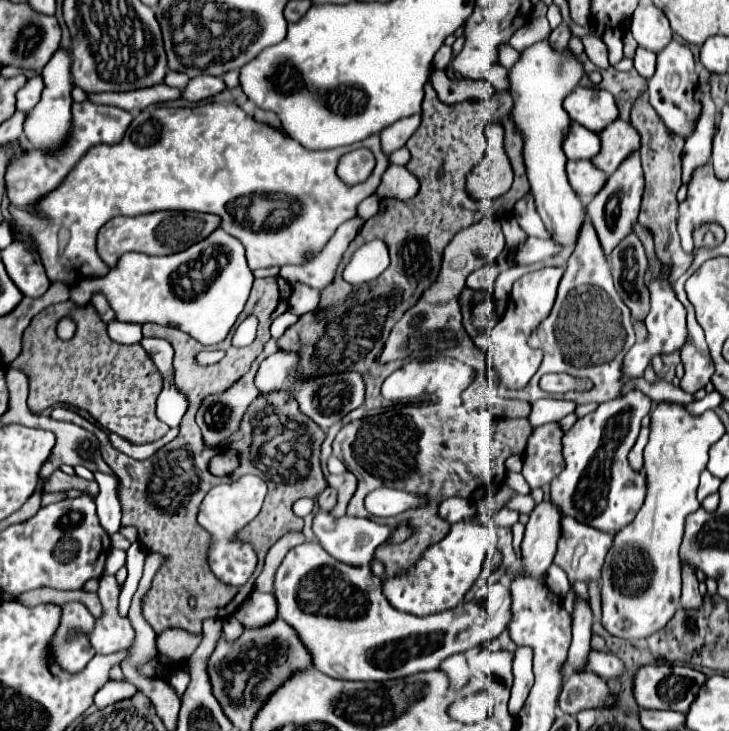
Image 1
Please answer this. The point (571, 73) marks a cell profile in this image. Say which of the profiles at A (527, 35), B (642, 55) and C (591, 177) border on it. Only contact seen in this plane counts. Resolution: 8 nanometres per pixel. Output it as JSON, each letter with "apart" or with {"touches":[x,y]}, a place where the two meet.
{"A":{"touches":[533,43]},"B":"apart","C":{"touches":[569,182]}}

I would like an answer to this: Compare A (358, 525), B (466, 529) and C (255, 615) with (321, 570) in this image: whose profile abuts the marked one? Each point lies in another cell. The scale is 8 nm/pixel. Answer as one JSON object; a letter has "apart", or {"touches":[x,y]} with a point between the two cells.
{"A":{"touches":[338,558]},"B":{"touches":[412,613]},"C":{"touches":[276,603]}}

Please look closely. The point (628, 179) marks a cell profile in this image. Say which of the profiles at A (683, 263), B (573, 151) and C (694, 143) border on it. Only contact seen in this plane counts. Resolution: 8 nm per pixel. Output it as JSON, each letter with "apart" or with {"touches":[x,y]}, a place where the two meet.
{"A":{"touches":[643,185]},"B":"apart","C":"apart"}

